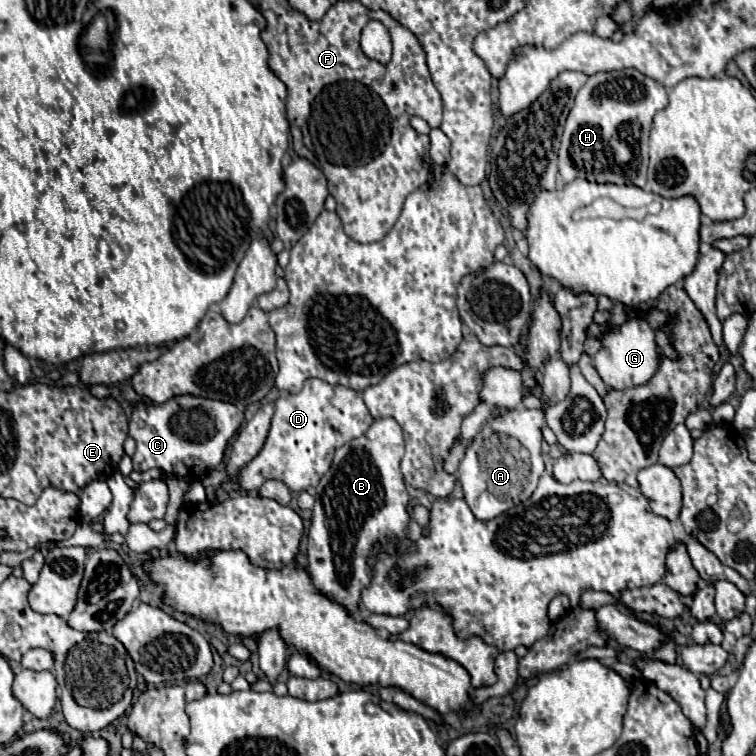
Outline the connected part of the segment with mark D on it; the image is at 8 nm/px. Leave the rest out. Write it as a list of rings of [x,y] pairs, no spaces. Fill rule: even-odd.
[[[306,379],[300,393],[284,393],[274,401],[274,415],[268,437],[260,453],[248,461],[238,473],[238,489],[258,489],[264,479],[280,479],[292,493],[314,489],[328,471],[334,451],[348,439],[362,435],[372,425],[372,415],[362,401],[360,391],[332,385],[332,393],[324,389],[322,379]]]

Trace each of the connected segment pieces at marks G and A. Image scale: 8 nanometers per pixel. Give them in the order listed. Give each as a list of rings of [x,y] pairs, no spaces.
[[[650,307],[646,313],[630,315],[616,331],[602,337],[602,349],[592,359],[602,381],[612,389],[630,389],[648,383],[660,367],[656,331],[664,331],[672,341],[672,315],[660,311],[658,307]]]
[[[510,409],[482,425],[468,443],[458,465],[458,483],[464,491],[464,501],[478,519],[494,519],[516,503],[528,499],[544,473],[542,461],[542,409]]]

